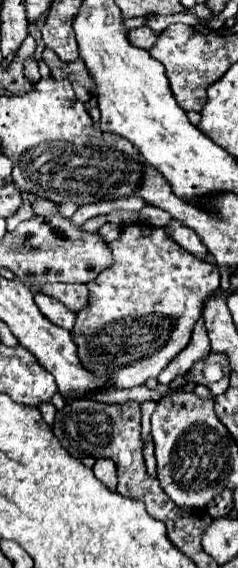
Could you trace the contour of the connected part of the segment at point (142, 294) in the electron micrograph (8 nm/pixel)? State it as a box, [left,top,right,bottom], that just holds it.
[71,221,219,389]

